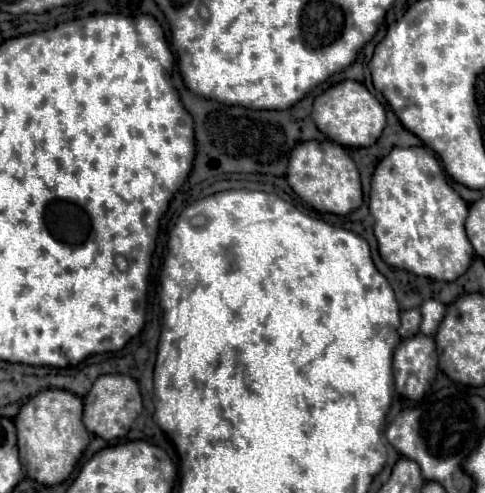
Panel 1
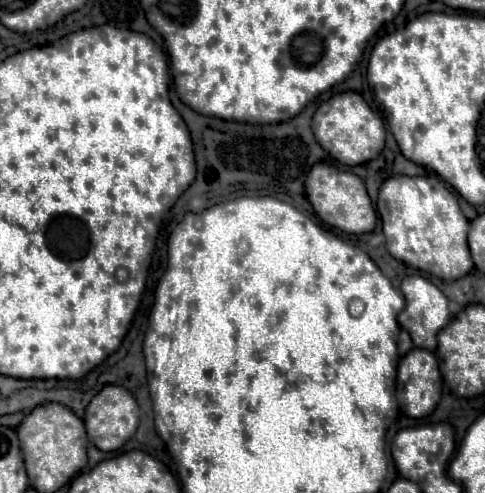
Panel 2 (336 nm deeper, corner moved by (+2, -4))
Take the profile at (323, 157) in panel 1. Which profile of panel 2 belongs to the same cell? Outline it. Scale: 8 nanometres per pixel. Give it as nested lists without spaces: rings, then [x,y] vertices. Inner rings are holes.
[[[318,162],[306,176],[306,196],[318,218],[334,228],[350,234],[364,234],[376,226],[376,212],[368,198],[366,186],[362,178],[358,178],[354,172],[340,170],[326,162]]]

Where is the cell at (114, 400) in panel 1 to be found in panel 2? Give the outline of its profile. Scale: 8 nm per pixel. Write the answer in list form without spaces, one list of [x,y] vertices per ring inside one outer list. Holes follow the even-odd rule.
[[[106,384],[88,404],[86,408],[86,416],[84,416],[84,424],[88,430],[88,438],[92,444],[96,444],[96,448],[104,450],[104,452],[112,452],[118,450],[134,432],[138,426],[138,404],[134,400],[134,396],[122,388],[122,386],[112,386]]]

